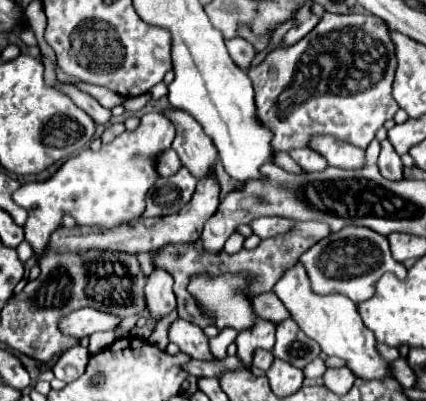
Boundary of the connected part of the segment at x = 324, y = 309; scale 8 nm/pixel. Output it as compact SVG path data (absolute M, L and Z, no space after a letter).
M297 261L293 267L289 267L281 279L275 283L273 293L281 299L281 303L287 307L291 317L297 321L297 325L321 345L321 351L325 355L337 355L345 359L347 367L363 379L383 379L387 377L387 361L383 361L375 349L375 337L371 331L363 325L357 305L347 299L345 295L315 295L311 293L311 281L307 277L305 267Z

